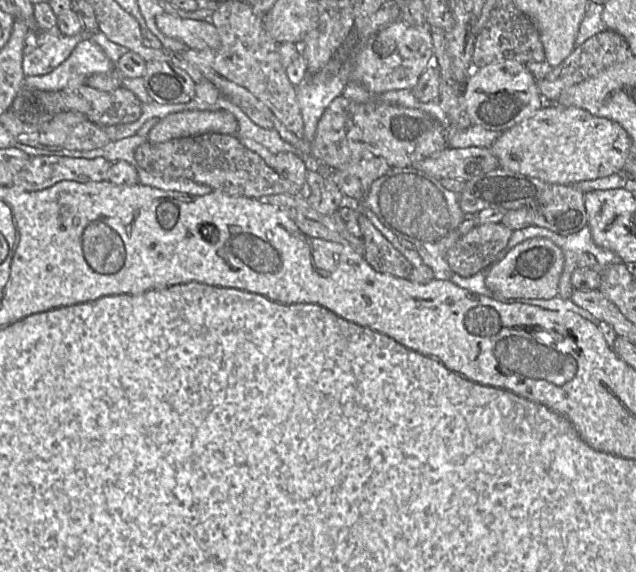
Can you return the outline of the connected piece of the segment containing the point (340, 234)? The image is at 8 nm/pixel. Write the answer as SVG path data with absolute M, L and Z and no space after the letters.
M305 191L297 195L273 194L263 197L255 199L264 199L265 202L277 206L307 236L340 243L364 256L363 239L347 231L337 211L331 215L323 215L314 210L305 200Z

